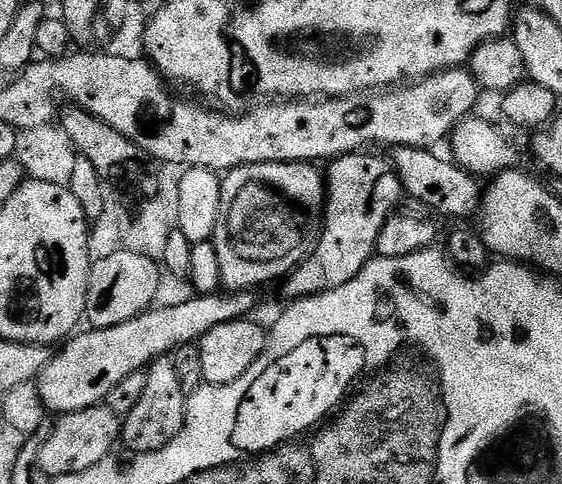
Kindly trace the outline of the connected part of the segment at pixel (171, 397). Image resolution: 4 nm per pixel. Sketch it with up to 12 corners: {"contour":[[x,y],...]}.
{"contour":[[173,356],[145,370],[140,403],[122,421],[131,454],[180,435],[187,393]]}

